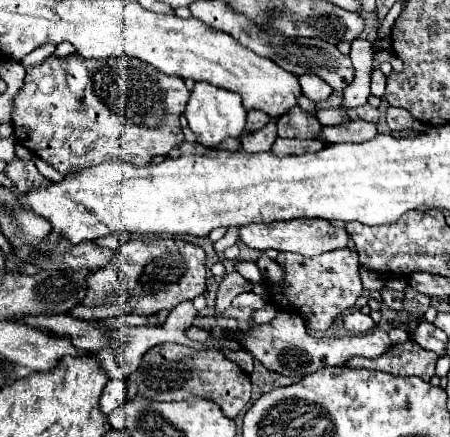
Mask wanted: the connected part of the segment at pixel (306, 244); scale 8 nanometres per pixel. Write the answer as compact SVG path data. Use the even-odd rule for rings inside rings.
M290 219L290 221L276 221L276 223L250 223L240 227L240 239L252 249L292 251L306 257L314 257L334 249L344 249L348 245L346 229L334 227L326 219Z

